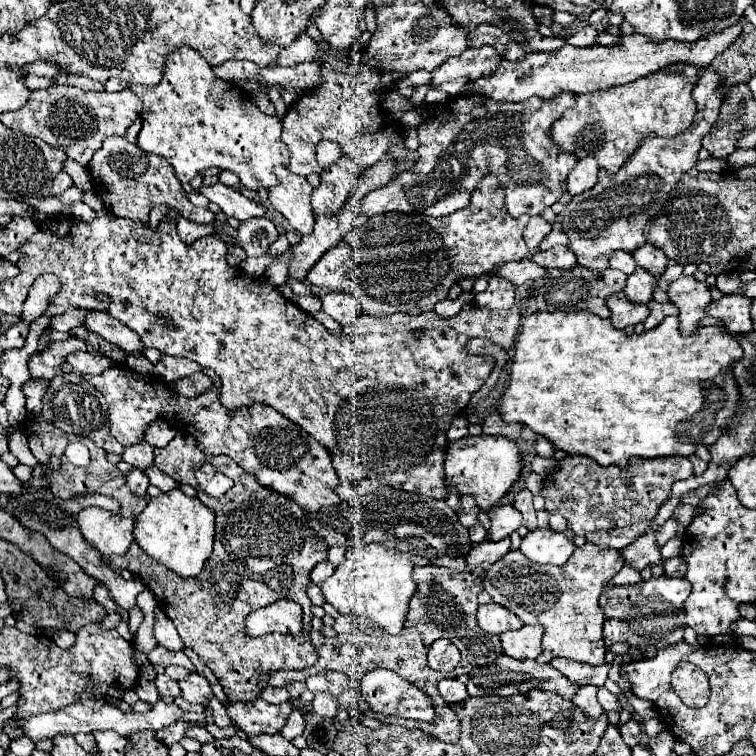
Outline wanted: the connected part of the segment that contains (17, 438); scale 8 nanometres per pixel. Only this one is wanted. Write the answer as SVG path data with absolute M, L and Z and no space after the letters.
M16 429L10 437L10 453L22 463L22 465L30 465L30 467L36 467L38 465L38 459L34 459L30 447L28 447L28 439L24 435L24 431Z

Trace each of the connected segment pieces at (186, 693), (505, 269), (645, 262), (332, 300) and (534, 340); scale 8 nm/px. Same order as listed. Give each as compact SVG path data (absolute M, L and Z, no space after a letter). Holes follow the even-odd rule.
M190 673L186 681L180 681L180 689L182 689L182 699L186 703L196 703L202 707L208 707L214 697L210 681L198 673Z
M524 259L524 261L518 261L518 263L506 263L500 269L494 269L490 275L506 279L512 285L522 285L530 279L546 277L546 269L542 269L540 265L534 265L530 259Z
M646 243L646 247L642 245L642 249L636 249L632 255L634 255L638 267L644 267L646 271L654 273L656 277L662 275L662 271L666 269L666 263L668 263L668 257L662 251L658 251L656 247L652 247L650 243Z
M326 293L320 295L320 301L322 301L322 311L328 313L332 319L336 319L340 325L352 323L362 313L362 309L358 307L358 299L354 299L354 295Z
M588 311L580 313L532 313L524 319L524 325L518 329L518 341L514 345L514 359L510 363L510 385L506 387L504 395L498 401L498 411L504 421L516 421L526 427L530 427L534 433L546 437L556 449L564 451L566 455L584 455L594 459L600 465L618 465L626 467L630 457L662 457L662 455L682 455L688 457L694 453L694 447L698 443L708 443L708 437L714 433L714 441L718 439L720 431L728 425L728 419L738 409L738 389L736 381L730 373L732 361L742 357L740 343L730 335L724 333L722 327L702 327L702 331L696 331L694 335L684 337L680 333L680 323L676 317L666 317L658 327L644 331L640 335L632 333L626 335L624 331L616 329L610 319L600 319L598 315L590 315ZM712 395L712 403L704 397Z

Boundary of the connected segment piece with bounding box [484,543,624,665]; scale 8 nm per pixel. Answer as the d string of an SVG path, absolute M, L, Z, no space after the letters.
M592 543L576 547L566 565L536 565L520 551L510 551L498 563L488 567L484 589L494 603L514 611L526 625L542 625L546 629L542 639L542 655L538 663L548 663L552 657L578 659L590 665L602 665L606 647L602 641L604 611L598 603L600 593L620 569L624 567L622 551L600 549Z

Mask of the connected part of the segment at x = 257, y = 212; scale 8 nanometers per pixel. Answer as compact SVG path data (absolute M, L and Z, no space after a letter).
M216 183L212 187L200 187L200 193L206 195L212 203L216 203L226 213L226 217L246 221L250 217L266 215L266 207L262 205L262 201L252 201L244 193L232 187L226 187L222 183Z

